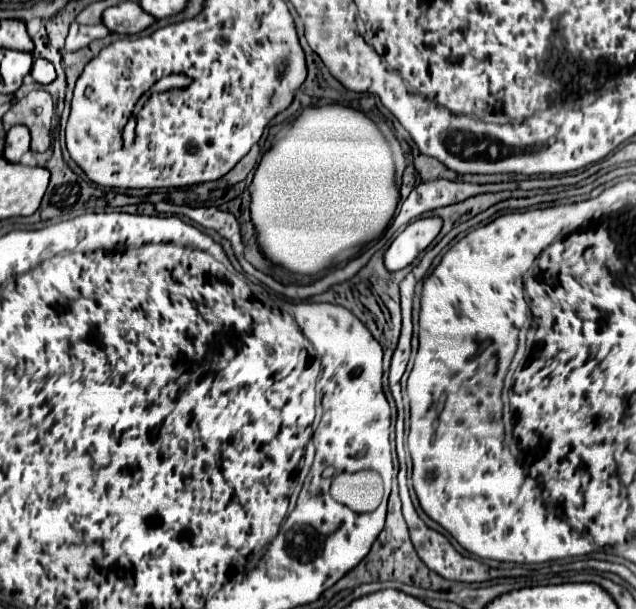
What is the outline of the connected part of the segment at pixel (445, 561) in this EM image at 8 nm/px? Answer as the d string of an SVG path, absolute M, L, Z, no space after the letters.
M399 473L399 497L401 497L401 503L403 503L403 517L407 521L407 527L409 527L409 535L411 535L411 541L417 549L417 555L421 557L421 561L435 573L439 573L443 579L451 579L451 581L465 581L465 583L479 583L479 581L487 581L489 579L489 567L487 565L481 565L479 561L475 559L469 559L469 557L463 557L461 553L455 551L455 547L447 541L447 537L443 537L441 533L429 529L421 519L419 515L415 513L415 507L411 503L411 497L409 497L409 489L405 485L405 473Z

